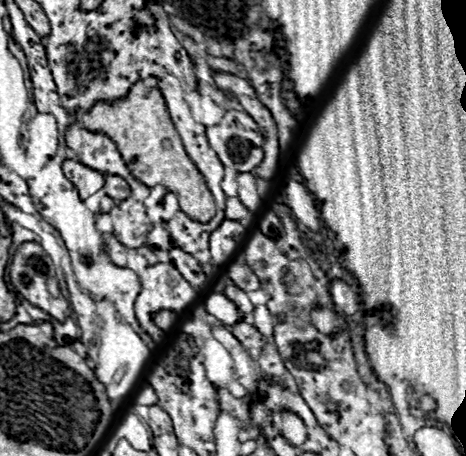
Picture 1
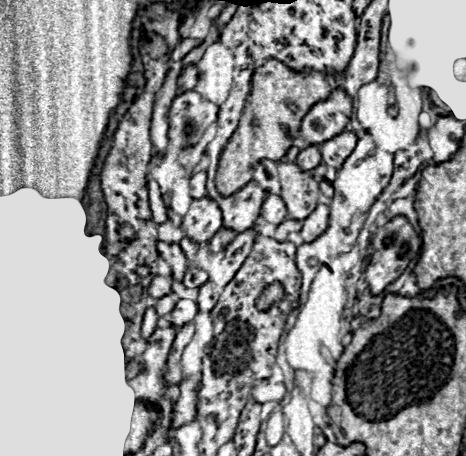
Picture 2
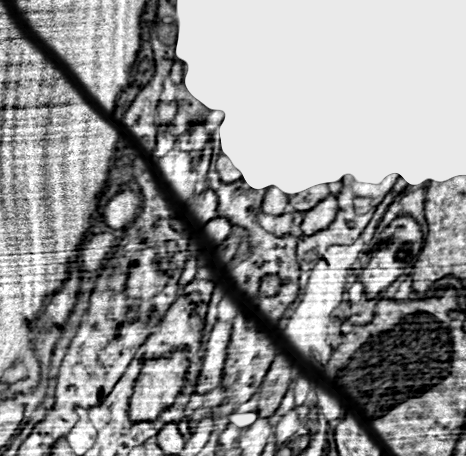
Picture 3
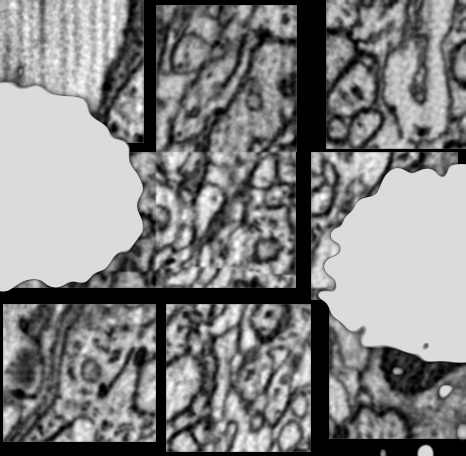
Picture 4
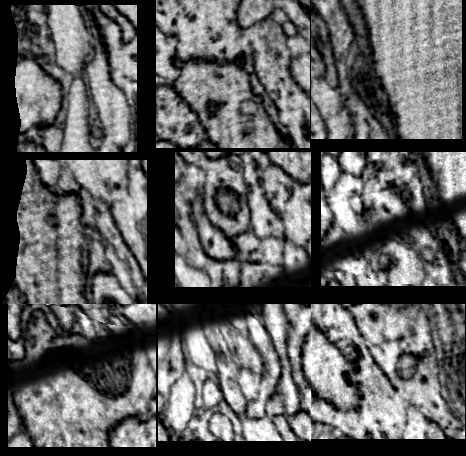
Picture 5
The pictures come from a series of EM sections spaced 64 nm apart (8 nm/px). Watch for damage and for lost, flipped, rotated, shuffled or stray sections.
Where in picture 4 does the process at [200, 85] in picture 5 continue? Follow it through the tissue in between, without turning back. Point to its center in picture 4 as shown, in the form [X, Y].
[280, 73]

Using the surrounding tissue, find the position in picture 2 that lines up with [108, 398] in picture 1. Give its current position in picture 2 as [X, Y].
[334, 368]

